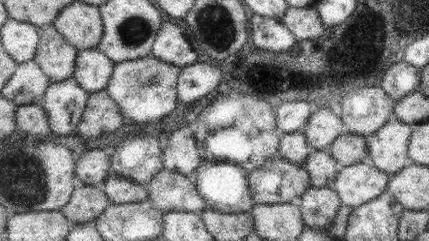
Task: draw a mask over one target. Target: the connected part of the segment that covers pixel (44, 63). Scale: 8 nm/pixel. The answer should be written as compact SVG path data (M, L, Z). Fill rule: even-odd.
M45 24L38 29L41 33L41 44L35 61L53 82L72 77L77 69L77 47L69 43L54 24Z

